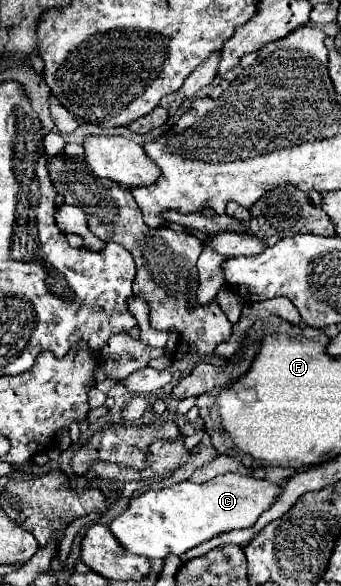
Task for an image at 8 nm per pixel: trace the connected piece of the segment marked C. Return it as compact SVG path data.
M222 474L204 484L186 480L174 484L172 488L148 490L134 496L128 508L112 520L110 532L130 554L140 554L146 558L166 558L168 554L180 556L222 532L252 526L258 516L270 508L278 492L278 484L242 474Z

